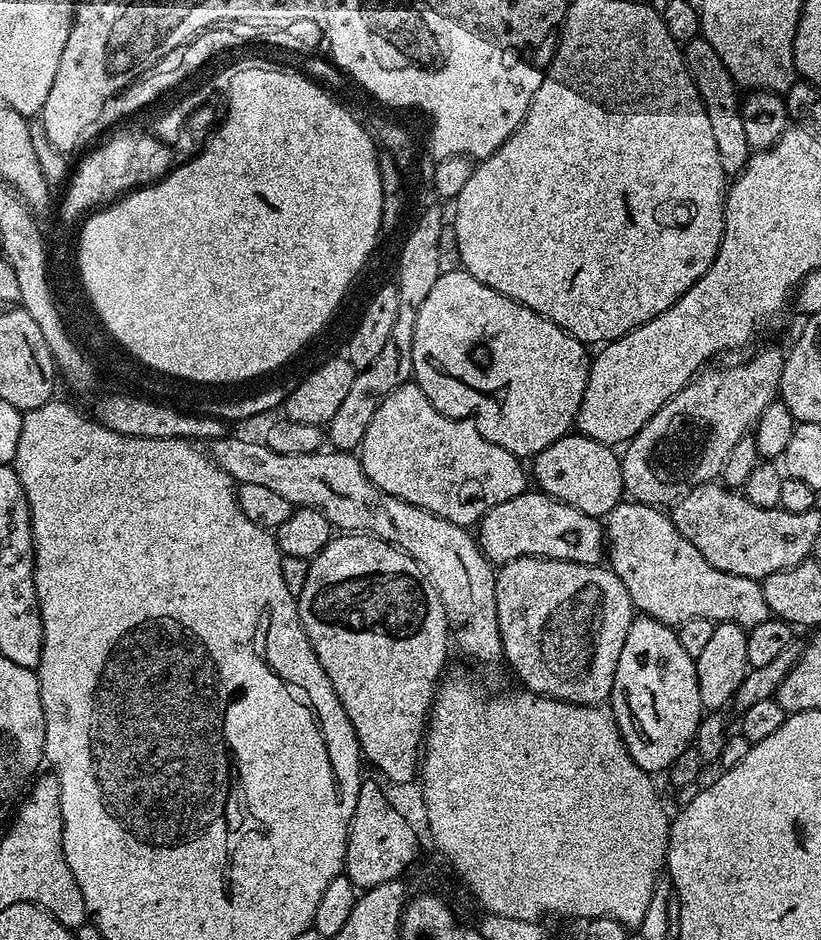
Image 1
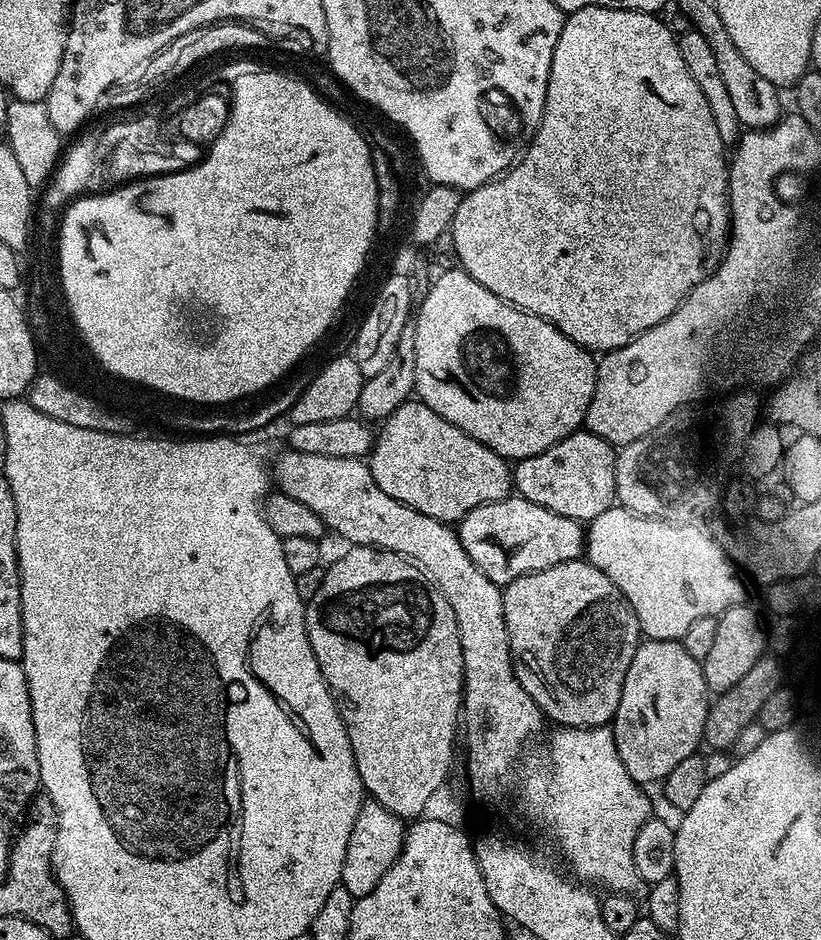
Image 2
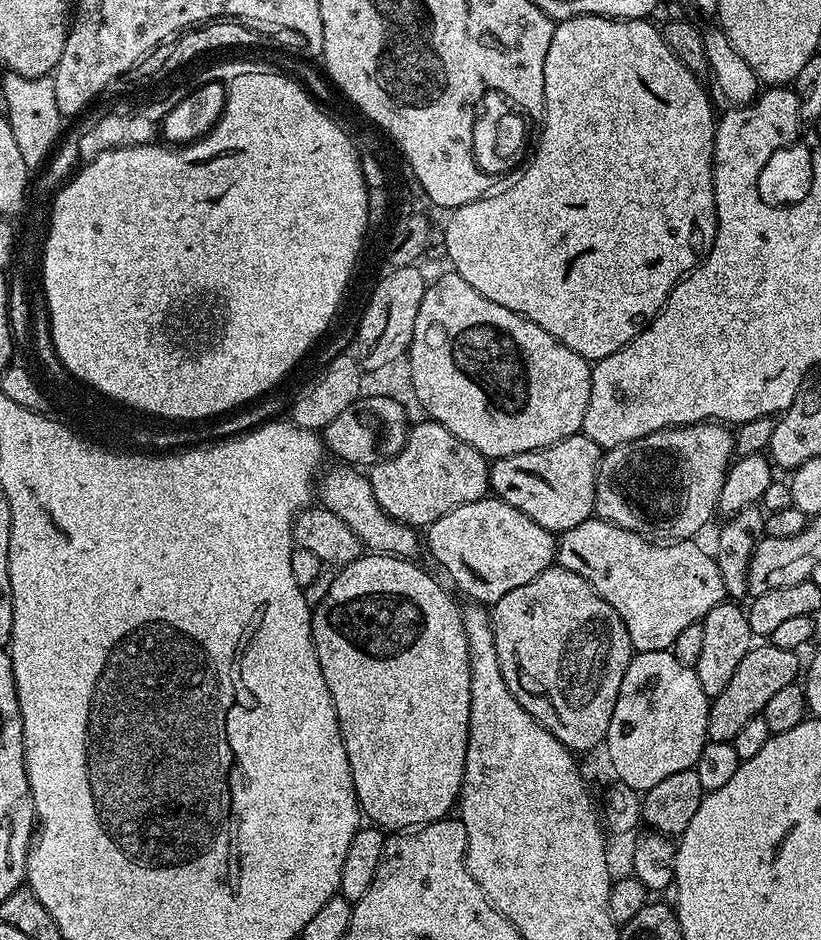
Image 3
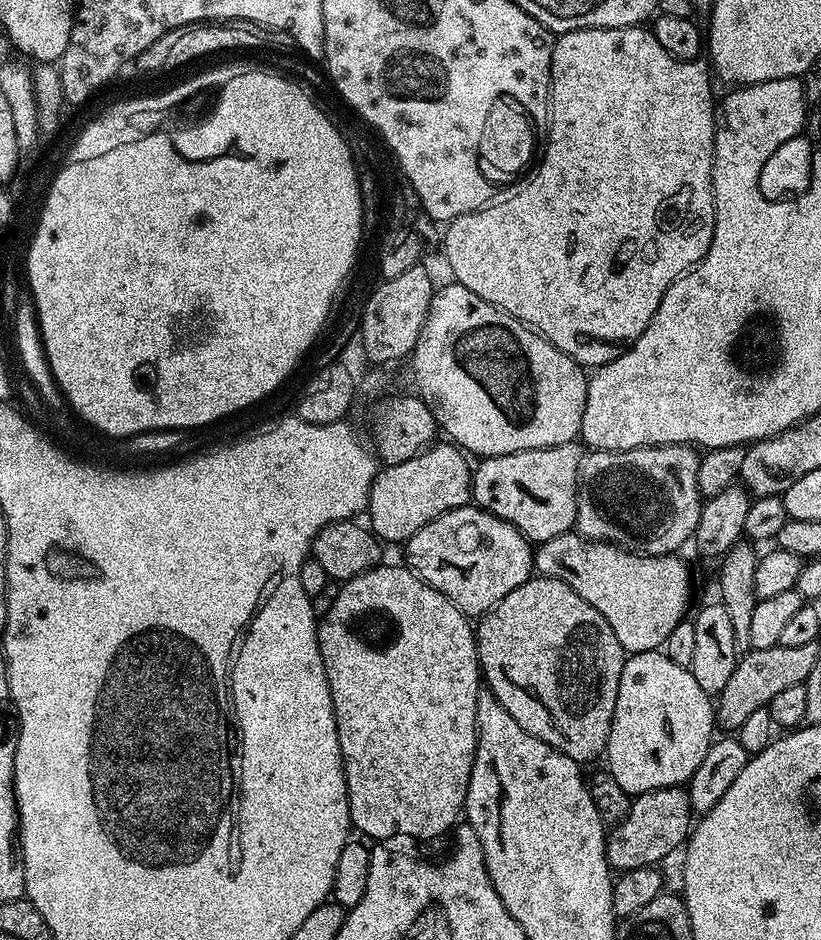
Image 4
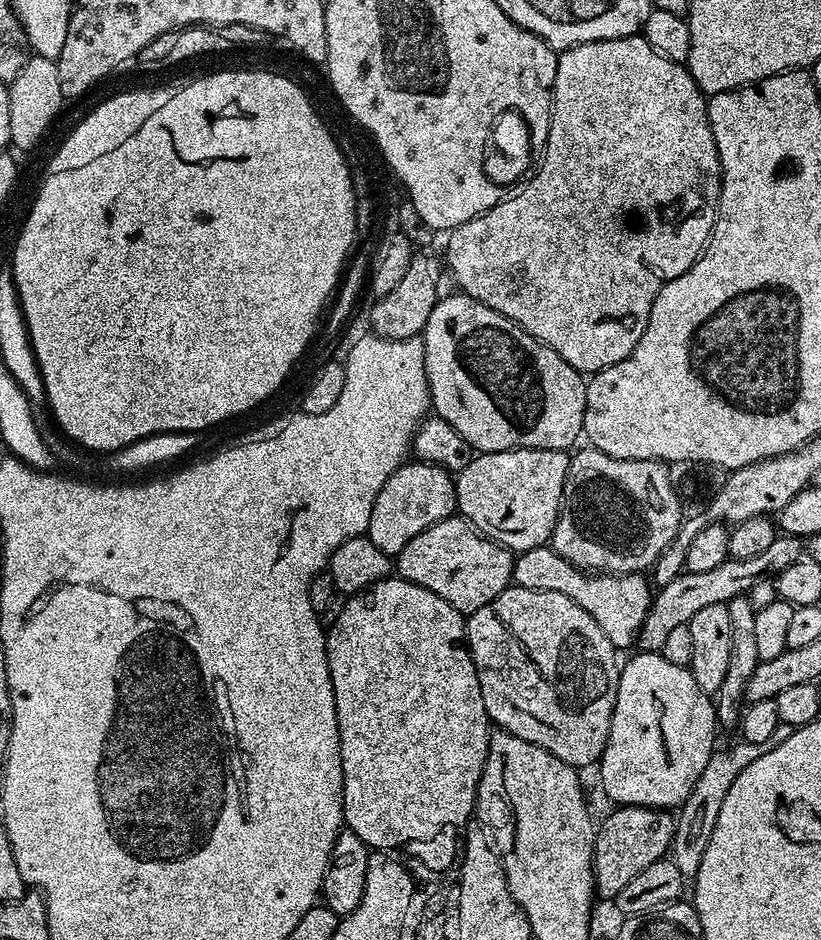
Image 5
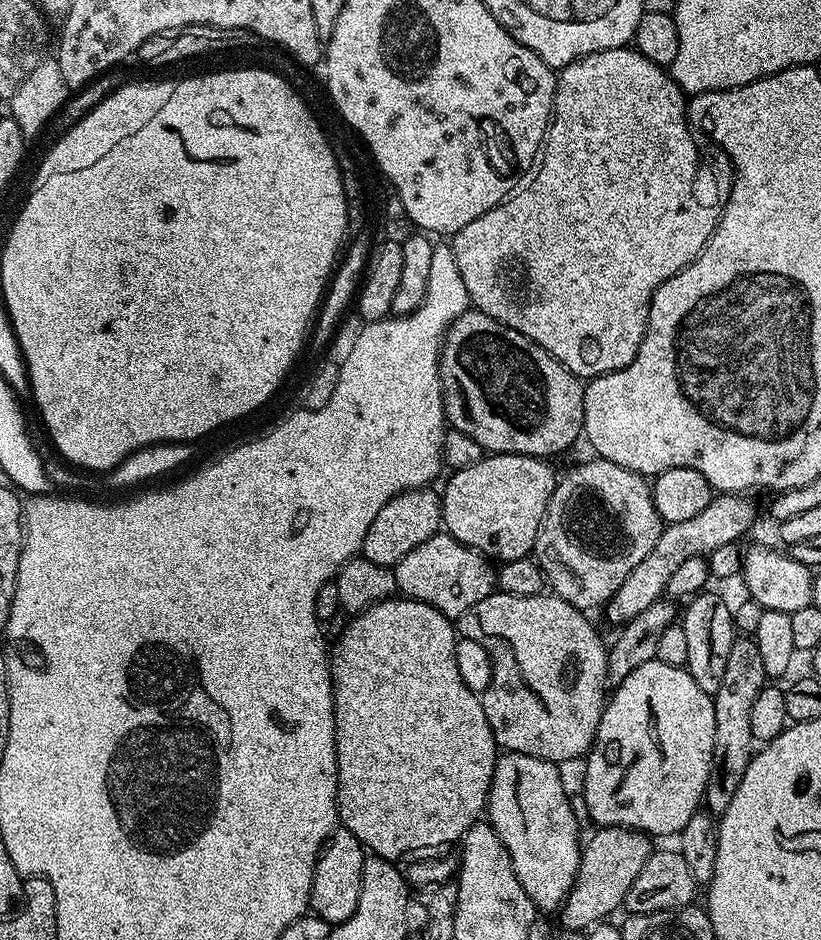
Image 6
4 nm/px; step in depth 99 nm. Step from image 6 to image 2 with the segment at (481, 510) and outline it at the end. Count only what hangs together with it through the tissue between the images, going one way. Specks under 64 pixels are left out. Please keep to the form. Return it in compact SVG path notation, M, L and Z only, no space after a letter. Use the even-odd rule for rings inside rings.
M577 430L570 433L566 438L562 438L562 442L550 446L550 450L546 450L542 454L534 454L525 460L515 461L512 468L512 483L515 495L526 498L538 506L544 506L546 510L552 510L554 514L587 522L598 518L598 514L602 514L606 509L613 507L615 499L613 472L615 465L616 452L613 445L607 444L593 432Z

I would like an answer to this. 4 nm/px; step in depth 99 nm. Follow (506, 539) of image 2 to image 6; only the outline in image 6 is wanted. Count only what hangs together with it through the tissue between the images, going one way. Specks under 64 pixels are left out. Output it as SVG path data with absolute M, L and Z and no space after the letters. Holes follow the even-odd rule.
M443 530L414 546L406 558L396 563L394 571L396 587L407 599L426 602L449 618L466 614L474 602L482 602L482 598L490 595L498 584L498 572L489 557L467 548Z

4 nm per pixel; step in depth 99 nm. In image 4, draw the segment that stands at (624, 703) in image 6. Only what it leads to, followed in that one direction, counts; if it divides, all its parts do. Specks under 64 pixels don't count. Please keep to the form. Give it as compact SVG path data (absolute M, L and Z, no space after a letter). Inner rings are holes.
M663 651L655 652L637 652L629 655L624 661L624 669L622 670L622 678L618 682L618 702L614 706L614 718L610 726L610 738L606 749L606 761L608 760L608 772L612 775L612 780L624 792L629 792L629 797L635 798L646 791L662 790L663 787L678 787L687 785L691 776L702 763L702 758L714 741L714 700L713 697L706 694L706 690L702 690L702 686L698 686L698 682L694 682L694 674L691 670L678 666L678 662L674 662L670 657L665 656Z

